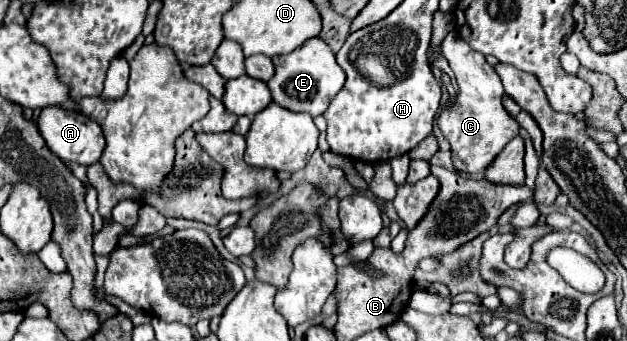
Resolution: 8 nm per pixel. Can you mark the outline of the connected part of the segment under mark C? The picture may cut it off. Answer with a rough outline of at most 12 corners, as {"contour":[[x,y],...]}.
{"contour":[[456,32],[442,54],[458,80],[438,124],[458,172],[486,170],[518,134],[502,80]]}

